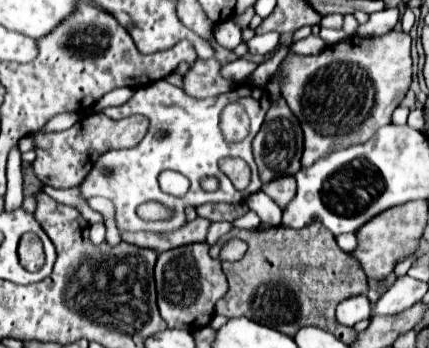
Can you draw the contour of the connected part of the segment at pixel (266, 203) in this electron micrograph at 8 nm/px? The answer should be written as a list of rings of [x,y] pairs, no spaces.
[[[263,191],[253,193],[247,199],[247,205],[249,205],[251,211],[255,211],[259,215],[261,223],[269,223],[269,225],[281,223],[281,207],[271,197],[267,197]]]

